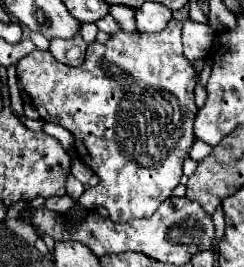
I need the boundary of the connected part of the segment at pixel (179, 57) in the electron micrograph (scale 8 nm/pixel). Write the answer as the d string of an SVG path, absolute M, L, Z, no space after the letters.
M172 19L160 33L116 33L110 35L106 43L90 43L80 67L64 65L56 61L50 51L40 49L22 57L16 65L22 89L32 97L32 105L38 109L42 121L66 127L76 139L74 147L80 161L86 163L100 179L96 187L82 193L78 203L86 209L108 209L110 219L116 223L150 217L158 205L172 195L172 189L182 177L182 163L196 141L196 69L190 61L184 61L180 33L182 21Z

